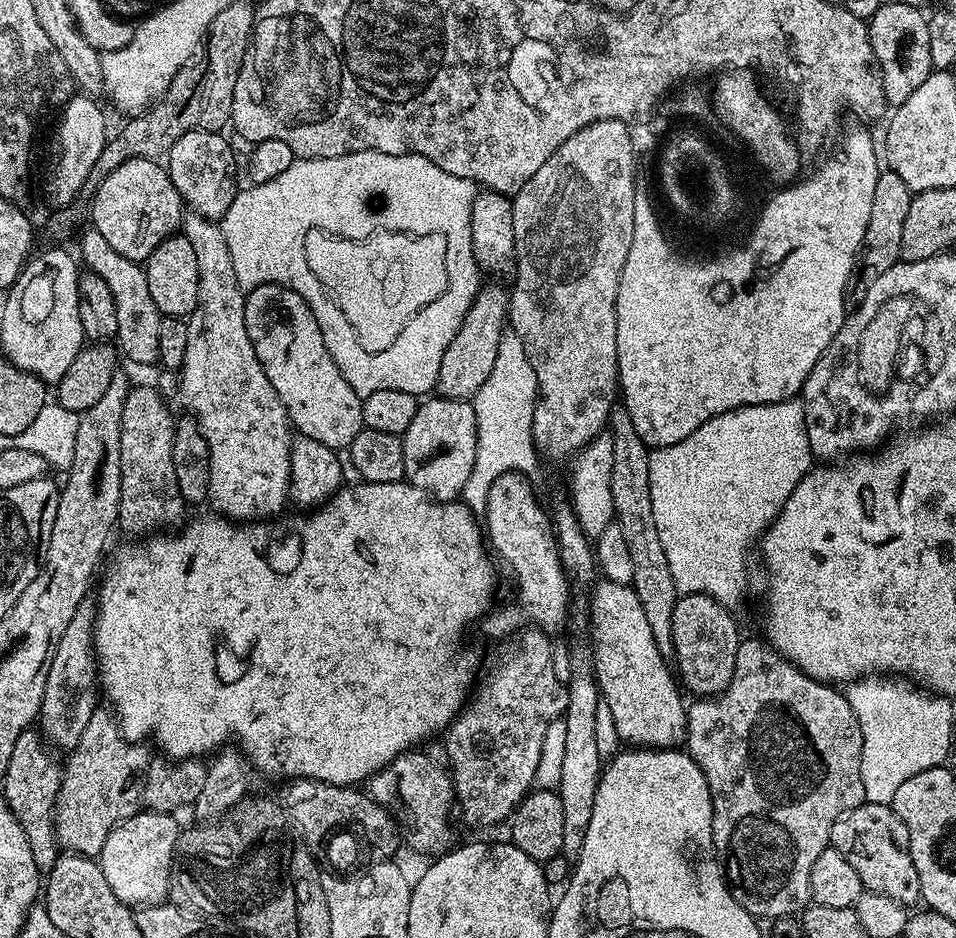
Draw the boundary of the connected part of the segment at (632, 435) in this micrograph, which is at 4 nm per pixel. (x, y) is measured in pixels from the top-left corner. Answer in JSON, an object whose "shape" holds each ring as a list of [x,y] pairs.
{"shape":[[[623,406],[613,407],[608,415],[607,431],[614,442],[614,466],[610,469],[610,494],[614,498],[615,521],[620,525],[626,538],[626,546],[630,546],[630,559],[634,562],[634,578],[631,587],[638,594],[638,602],[642,602],[642,610],[646,614],[646,622],[654,633],[654,642],[658,642],[658,650],[666,658],[674,657],[672,645],[672,619],[678,593],[674,586],[674,578],[670,578],[670,565],[666,562],[666,550],[662,550],[662,542],[658,542],[658,526],[654,526],[654,506],[650,506],[650,462],[648,445],[638,438],[638,430],[634,430],[634,422],[630,422],[630,414]]]}

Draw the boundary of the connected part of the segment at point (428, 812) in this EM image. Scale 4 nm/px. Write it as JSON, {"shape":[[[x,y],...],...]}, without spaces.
{"shape":[[[409,750],[398,759],[392,760],[378,772],[373,772],[366,781],[366,791],[372,799],[377,800],[383,808],[392,813],[402,840],[405,840],[416,852],[421,852],[427,858],[443,856],[453,847],[452,828],[448,825],[448,811],[454,808],[454,780],[449,769],[443,763],[439,764],[432,756],[420,752],[424,750]]]}

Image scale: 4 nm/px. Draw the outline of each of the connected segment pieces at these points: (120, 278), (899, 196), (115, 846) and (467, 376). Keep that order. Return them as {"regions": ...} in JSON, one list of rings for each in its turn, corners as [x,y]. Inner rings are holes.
{"regions":[[[[95,230],[88,233],[80,240],[80,252],[78,256],[84,260],[87,271],[96,273],[110,286],[110,294],[114,294],[114,302],[118,310],[118,330],[116,331],[115,343],[119,351],[128,360],[136,364],[156,364],[160,359],[160,347],[158,346],[158,326],[162,313],[158,306],[154,306],[154,298],[150,298],[150,286],[146,282],[146,274],[143,267],[137,261],[130,258],[122,258],[102,234]],[[84,259],[84,260],[83,260]],[[124,351],[124,352],[123,352]]],[[[887,170],[881,171],[878,183],[874,185],[874,199],[870,205],[870,223],[866,225],[864,244],[860,247],[858,267],[854,272],[854,279],[849,283],[846,293],[846,304],[849,309],[860,305],[862,298],[866,298],[866,290],[890,266],[900,263],[900,251],[902,250],[902,229],[906,222],[906,213],[910,210],[913,192],[898,174]]],[[[141,810],[110,830],[106,838],[106,846],[102,846],[98,863],[106,882],[110,882],[110,890],[123,904],[143,906],[146,904],[162,904],[169,899],[172,890],[172,865],[178,855],[176,843],[182,831],[181,825],[176,825],[177,817],[166,812],[149,812]]],[[[485,283],[474,298],[458,334],[454,334],[454,342],[446,346],[446,354],[442,354],[442,366],[438,366],[438,378],[435,391],[445,400],[471,401],[472,397],[482,390],[482,382],[490,378],[490,370],[494,370],[494,358],[498,354],[498,342],[503,338],[508,320],[508,298],[510,292],[507,287],[500,284]]]]}

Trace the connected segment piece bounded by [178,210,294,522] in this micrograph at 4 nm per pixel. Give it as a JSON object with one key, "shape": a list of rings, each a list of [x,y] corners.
{"shape":[[[188,210],[182,221],[182,234],[190,242],[194,254],[198,254],[198,306],[187,317],[186,358],[178,370],[179,395],[188,403],[193,417],[198,418],[200,432],[206,438],[210,450],[210,478],[208,500],[217,513],[233,522],[256,522],[259,516],[280,512],[290,500],[290,450],[294,429],[288,411],[282,406],[270,378],[254,354],[250,334],[246,334],[244,317],[245,289],[238,286],[234,274],[234,262],[230,258],[230,246],[222,234],[219,223]]]}

